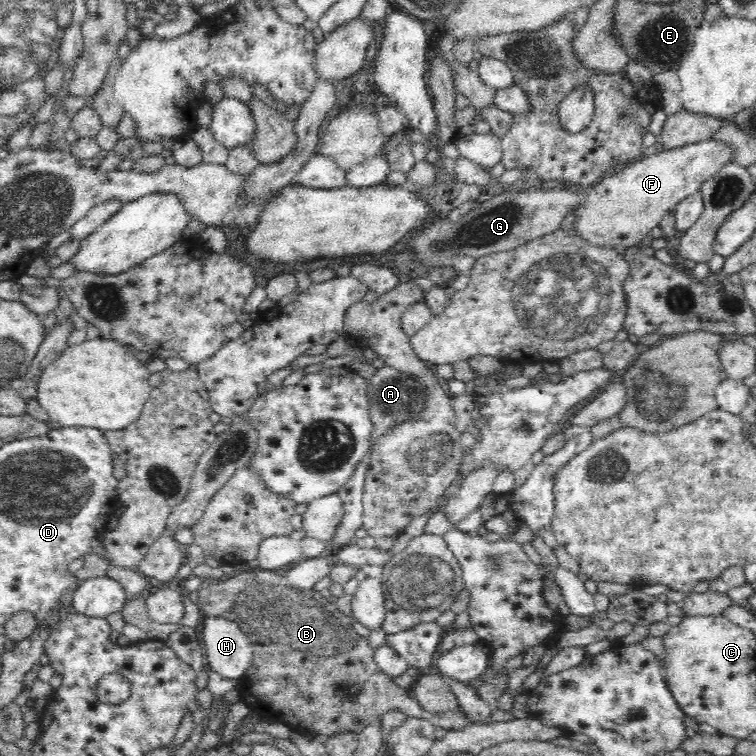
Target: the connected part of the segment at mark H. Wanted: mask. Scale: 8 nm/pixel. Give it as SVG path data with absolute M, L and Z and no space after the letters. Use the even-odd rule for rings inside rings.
M206 617L200 623L209 672L238 679L253 663L251 640L236 622L222 617Z

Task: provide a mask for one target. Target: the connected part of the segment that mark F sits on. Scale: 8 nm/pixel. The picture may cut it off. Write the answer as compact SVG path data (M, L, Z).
M720 139L698 141L673 149L652 150L641 161L635 161L612 171L600 179L596 186L589 189L586 200L575 210L576 222L573 228L579 232L580 237L588 240L588 243L618 250L634 247L648 236L655 226L663 223L664 216L669 210L675 209L684 198L700 191L706 180L715 176L716 172L722 170L726 164L732 163L732 160L734 160L732 146Z

